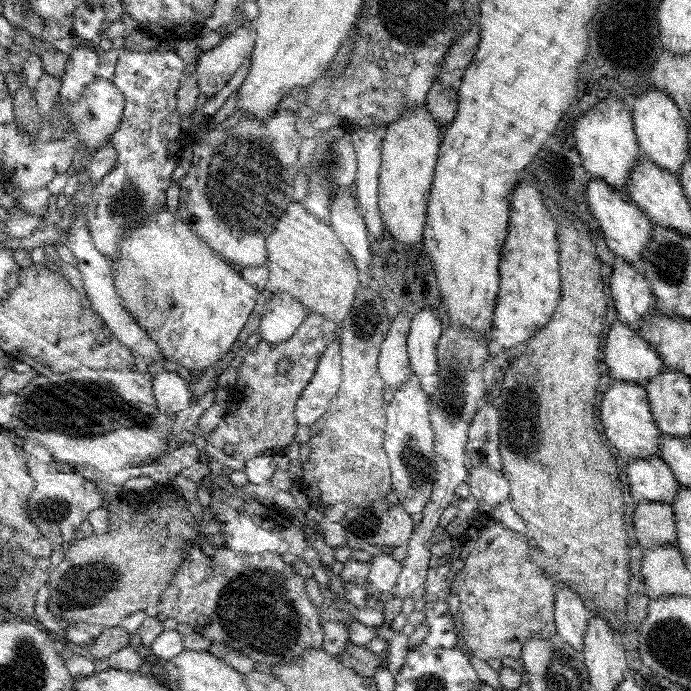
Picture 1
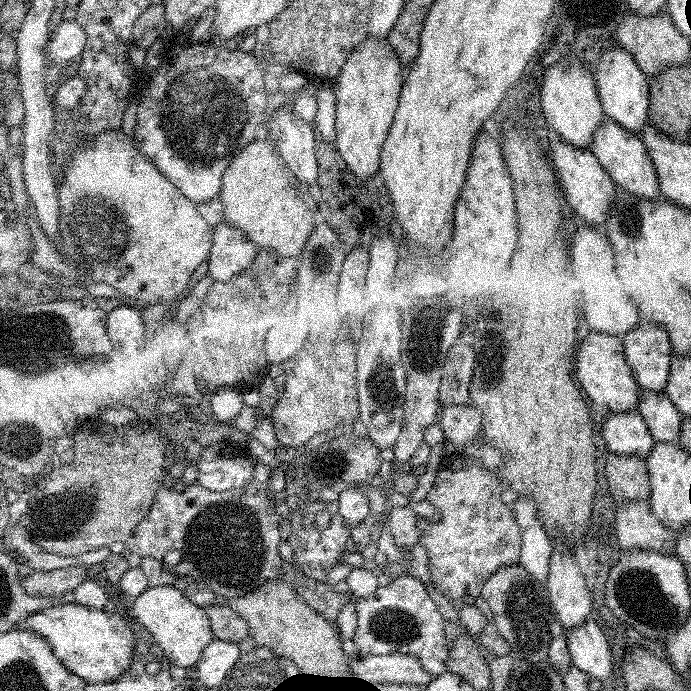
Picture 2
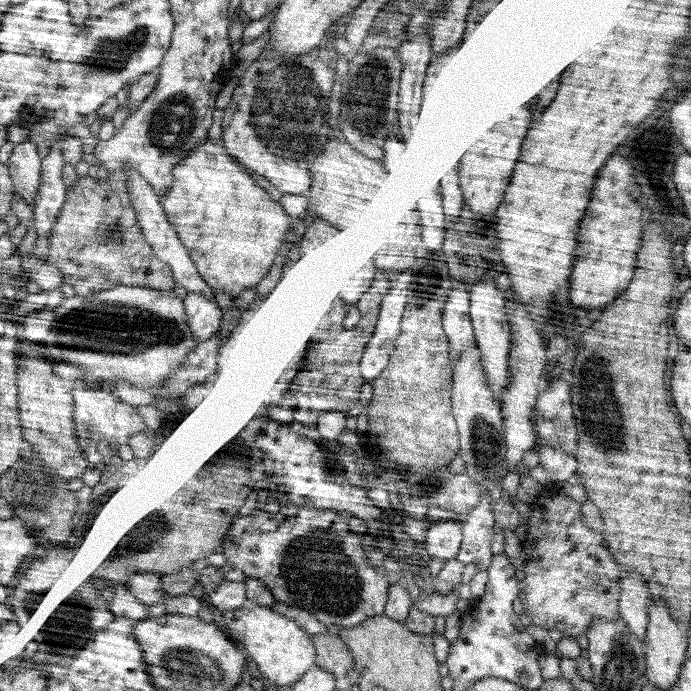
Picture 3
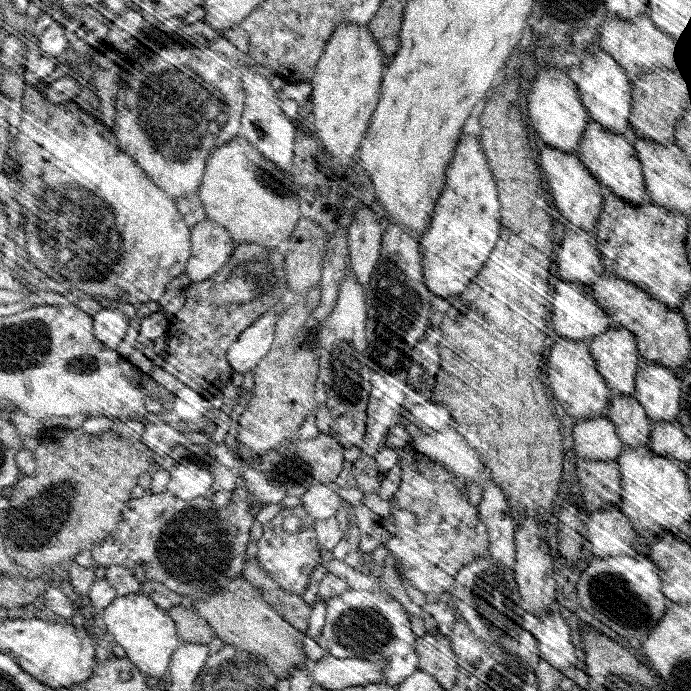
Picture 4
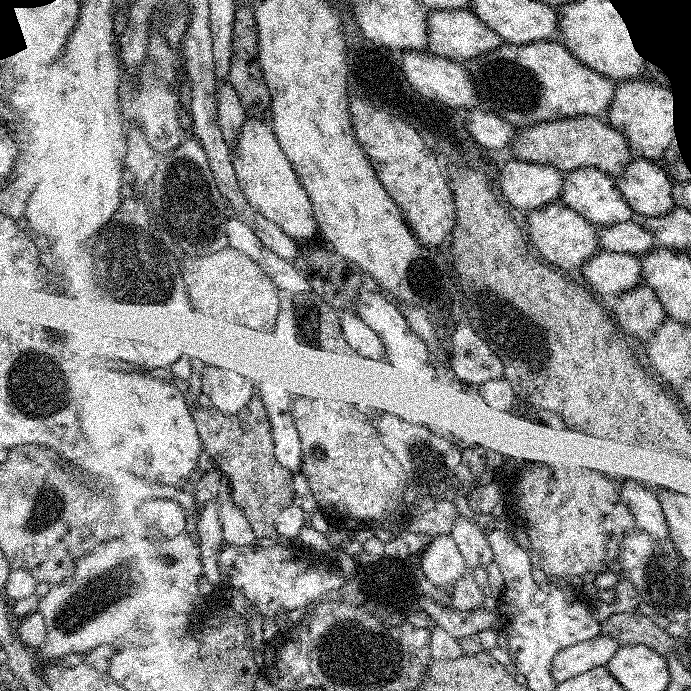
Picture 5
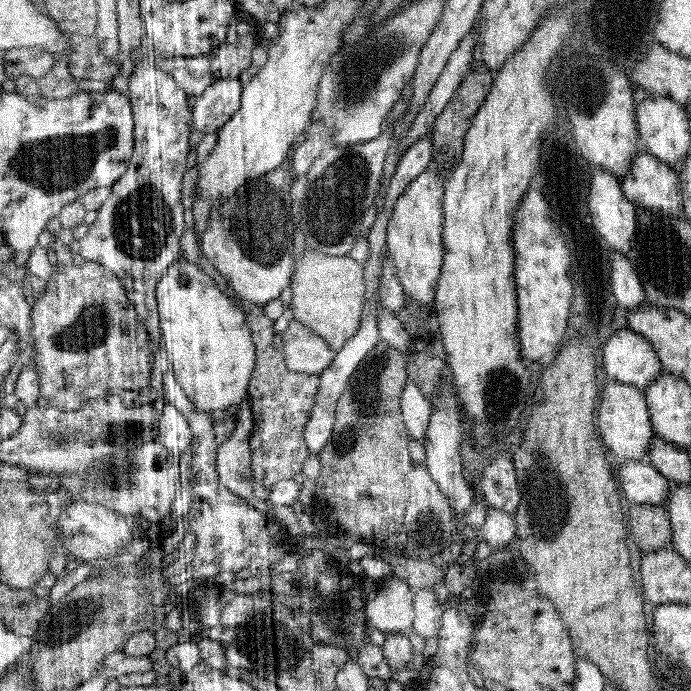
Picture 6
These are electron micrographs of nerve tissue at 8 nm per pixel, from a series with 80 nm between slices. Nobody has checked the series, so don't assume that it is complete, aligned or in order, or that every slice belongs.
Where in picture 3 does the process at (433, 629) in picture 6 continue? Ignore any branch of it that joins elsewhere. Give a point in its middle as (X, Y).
(476, 549)

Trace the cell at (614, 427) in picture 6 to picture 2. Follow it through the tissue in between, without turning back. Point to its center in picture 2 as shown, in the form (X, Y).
(608, 381)

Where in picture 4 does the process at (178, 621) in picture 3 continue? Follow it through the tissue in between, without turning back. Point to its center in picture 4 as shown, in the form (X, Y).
(61, 656)

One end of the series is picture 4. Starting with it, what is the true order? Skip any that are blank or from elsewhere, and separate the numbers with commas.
4, 2, 1, 3, 5, 6

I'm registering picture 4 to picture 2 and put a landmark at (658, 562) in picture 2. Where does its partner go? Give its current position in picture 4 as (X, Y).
(626, 560)

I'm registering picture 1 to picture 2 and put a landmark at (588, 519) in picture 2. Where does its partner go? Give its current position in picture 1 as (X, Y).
(620, 572)

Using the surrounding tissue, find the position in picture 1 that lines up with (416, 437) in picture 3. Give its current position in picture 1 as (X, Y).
(352, 480)

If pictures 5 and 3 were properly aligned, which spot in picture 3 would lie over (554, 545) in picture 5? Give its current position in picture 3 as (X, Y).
(544, 595)

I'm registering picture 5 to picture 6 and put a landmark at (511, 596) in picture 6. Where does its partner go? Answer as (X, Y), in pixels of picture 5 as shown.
(540, 484)

